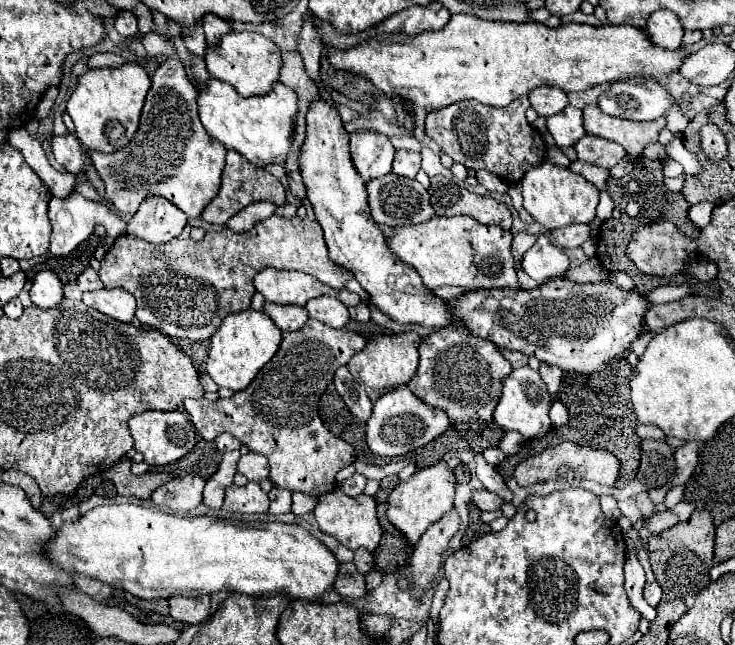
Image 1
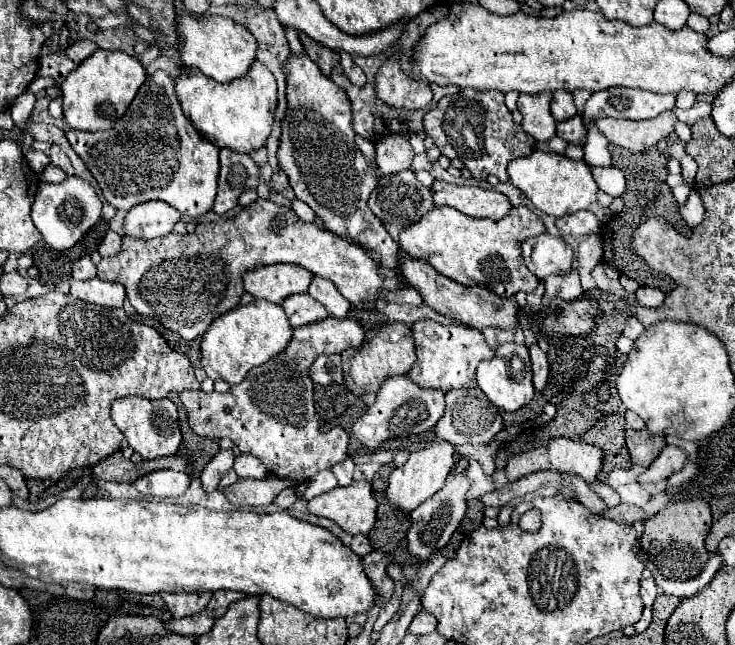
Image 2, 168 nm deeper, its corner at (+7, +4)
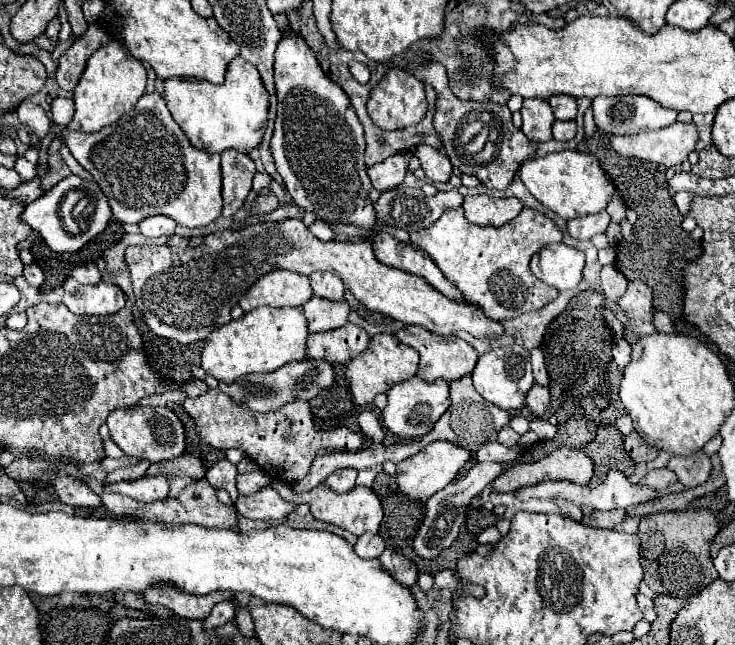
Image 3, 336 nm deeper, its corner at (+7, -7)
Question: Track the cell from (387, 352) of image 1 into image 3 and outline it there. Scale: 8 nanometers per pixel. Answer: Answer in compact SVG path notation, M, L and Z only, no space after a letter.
M389 333L373 335L369 347L359 357L347 363L347 383L351 387L353 403L371 405L375 395L387 393L395 383L411 379L417 373L417 367L419 367L419 353L413 347L403 345L401 341L397 341L395 335Z

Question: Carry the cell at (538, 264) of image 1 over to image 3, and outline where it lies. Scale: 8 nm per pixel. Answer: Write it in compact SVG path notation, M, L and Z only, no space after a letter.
M549 243L531 259L531 271L547 285L567 291L583 279L585 255L577 247L565 243Z

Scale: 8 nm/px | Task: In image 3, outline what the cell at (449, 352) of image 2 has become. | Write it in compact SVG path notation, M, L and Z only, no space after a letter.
M409 325L409 327L401 327L395 331L395 337L417 349L419 355L421 355L421 363L419 363L419 371L417 375L423 379L423 381L435 381L435 379L445 379L445 381L453 381L453 379L459 379L461 375L467 375L473 371L475 363L477 363L477 351L465 343L463 339L459 337L441 337L437 333L431 333L427 331L425 327L417 327L417 325Z

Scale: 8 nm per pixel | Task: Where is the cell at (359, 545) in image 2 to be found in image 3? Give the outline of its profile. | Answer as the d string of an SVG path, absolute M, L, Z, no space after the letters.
M369 531L365 535L361 535L355 543L355 553L363 559L375 559L383 553L383 549L385 549L383 537L377 533L369 533Z

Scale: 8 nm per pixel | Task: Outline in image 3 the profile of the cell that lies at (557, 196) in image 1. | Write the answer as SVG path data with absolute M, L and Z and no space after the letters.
M559 151L545 157L527 159L521 165L521 179L535 199L539 199L545 207L555 211L565 221L603 211L615 193L615 187L605 175L599 161L591 153L581 151Z

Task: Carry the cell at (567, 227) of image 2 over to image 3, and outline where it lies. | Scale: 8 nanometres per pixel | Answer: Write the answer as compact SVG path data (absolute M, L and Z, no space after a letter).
M601 211L601 213L595 213L595 215L583 215L583 217L577 217L577 219L569 221L567 225L569 225L571 237L575 237L579 241L585 241L585 239L591 239L593 235L603 233L607 229L609 213Z

